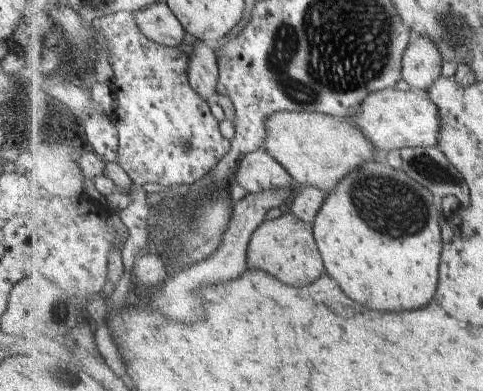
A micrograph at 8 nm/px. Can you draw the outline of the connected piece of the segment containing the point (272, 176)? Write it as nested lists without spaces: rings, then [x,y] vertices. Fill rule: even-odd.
[[[265,149],[242,156],[234,180],[247,194],[289,189],[295,183],[291,174]]]

